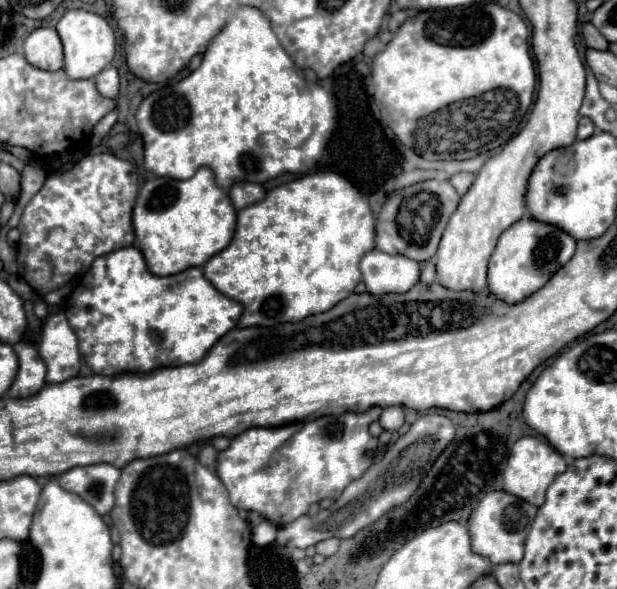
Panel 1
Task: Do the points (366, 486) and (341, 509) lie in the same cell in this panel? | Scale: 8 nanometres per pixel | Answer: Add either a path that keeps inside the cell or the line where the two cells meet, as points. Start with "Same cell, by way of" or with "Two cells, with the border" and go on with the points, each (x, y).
Same cell, by way of (359, 503)

